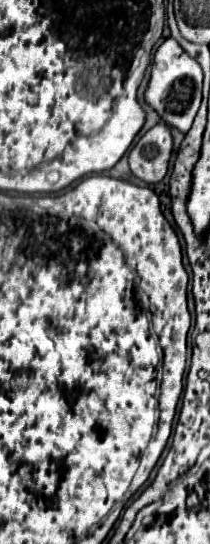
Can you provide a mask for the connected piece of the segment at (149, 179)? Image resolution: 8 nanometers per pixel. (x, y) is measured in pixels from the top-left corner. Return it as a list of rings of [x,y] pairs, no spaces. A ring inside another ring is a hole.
[[[158,123],[140,137],[136,147],[130,151],[130,169],[144,183],[160,183],[168,173],[174,139],[166,123]]]

